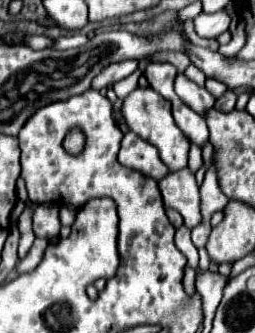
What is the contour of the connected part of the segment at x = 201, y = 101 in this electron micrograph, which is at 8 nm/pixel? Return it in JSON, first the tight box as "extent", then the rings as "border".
{"extent":[175,74,215,118],"border":[[[179,74],[175,78],[175,92],[179,94],[179,98],[183,98],[189,108],[195,108],[195,112],[199,112],[203,118],[207,114],[207,108],[215,106],[215,98],[209,94],[209,90],[187,80],[187,76]]]}

